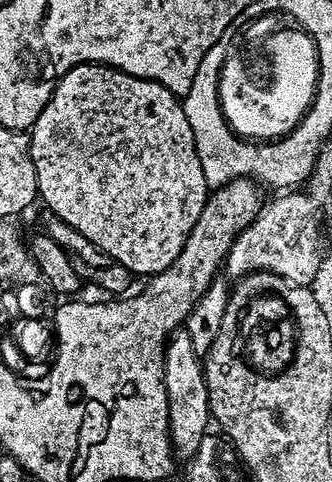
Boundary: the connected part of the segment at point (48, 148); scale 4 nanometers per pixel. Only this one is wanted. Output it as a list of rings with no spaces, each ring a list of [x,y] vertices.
[[[77,64],[63,76],[56,87],[59,92],[56,92],[55,100],[48,100],[51,106],[43,108],[39,118],[36,119],[33,127],[29,130],[30,155],[32,156],[34,168],[39,168],[36,172],[37,190],[55,190],[55,206],[69,206],[69,212],[101,212],[101,224],[167,224],[167,222],[183,222],[183,194],[187,194],[187,122],[182,101],[171,94],[161,83],[151,79],[140,79],[138,76],[129,75],[118,68],[114,68],[113,71],[109,72],[109,65],[103,64]]]

